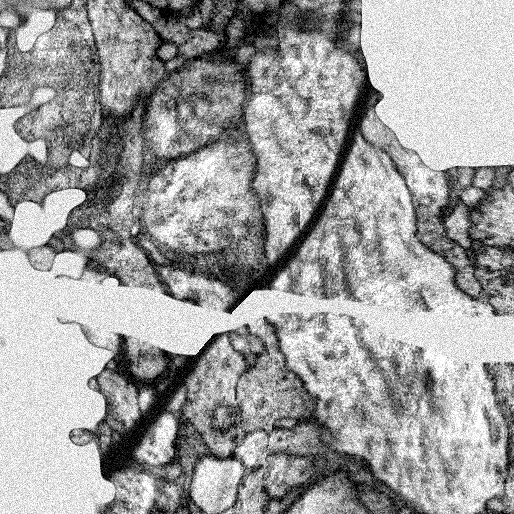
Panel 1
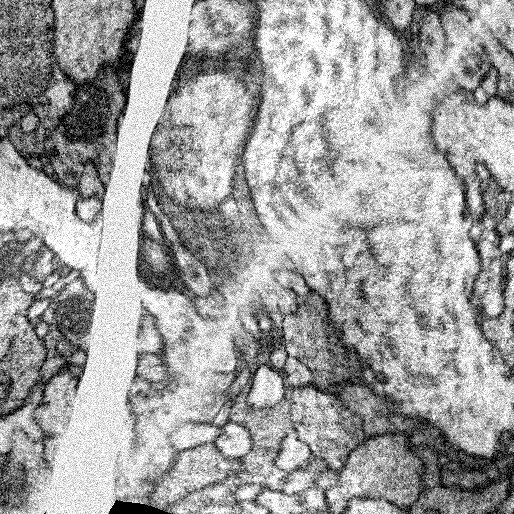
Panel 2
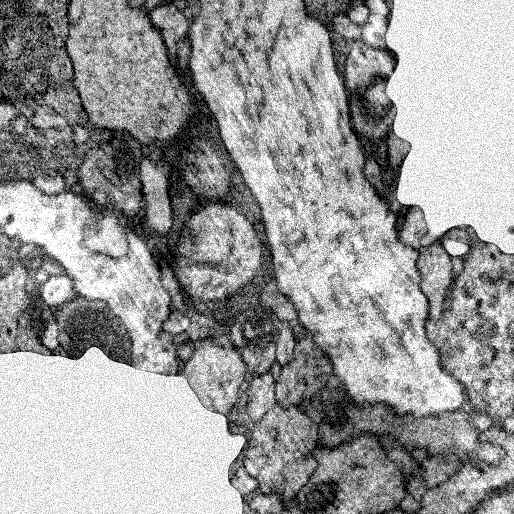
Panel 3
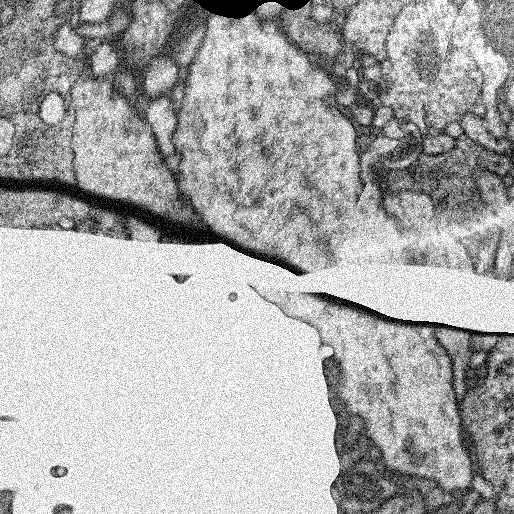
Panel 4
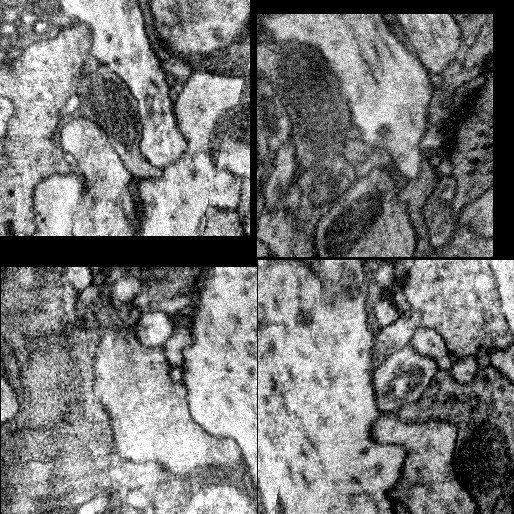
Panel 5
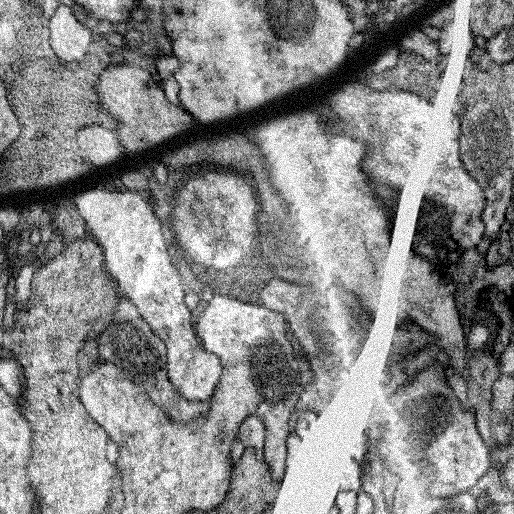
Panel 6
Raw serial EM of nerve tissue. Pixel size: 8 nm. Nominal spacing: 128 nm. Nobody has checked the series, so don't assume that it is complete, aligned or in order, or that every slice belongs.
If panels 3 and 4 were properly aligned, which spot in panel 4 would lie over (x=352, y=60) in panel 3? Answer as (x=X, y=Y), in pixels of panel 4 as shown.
(x=375, y=143)

